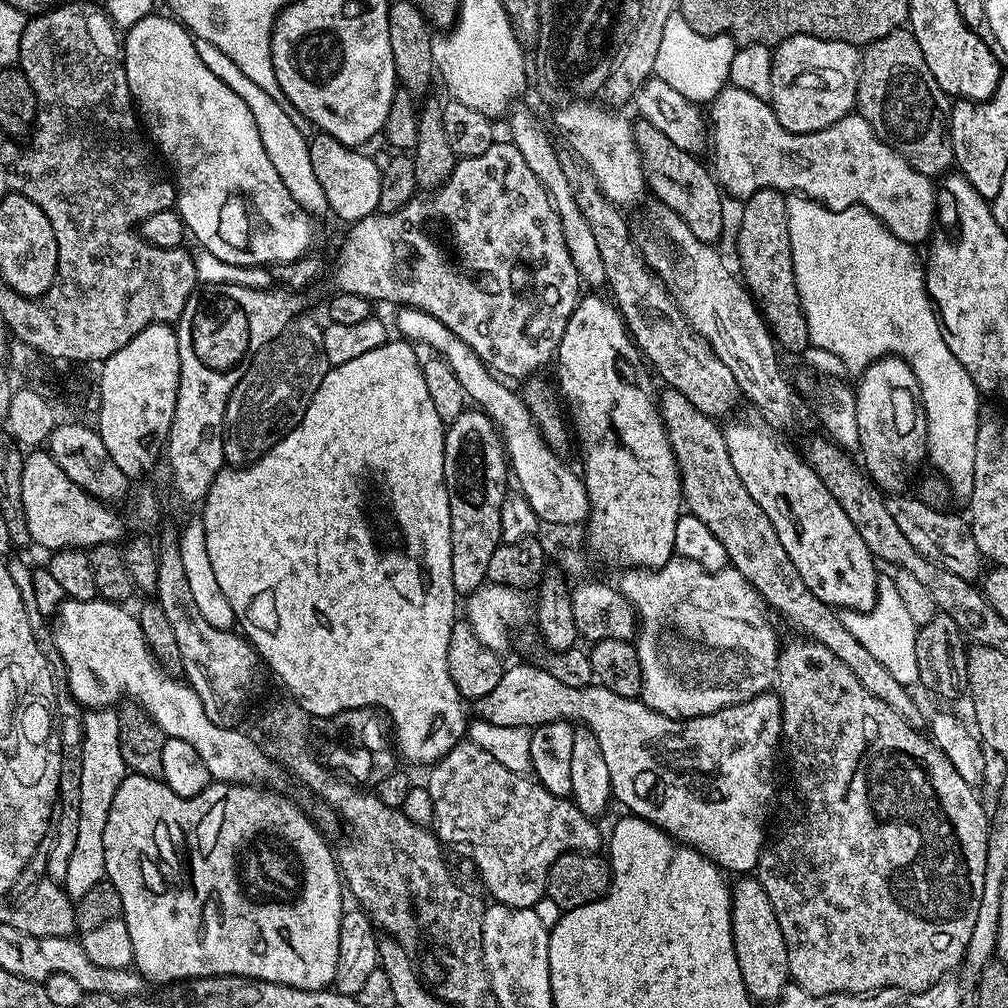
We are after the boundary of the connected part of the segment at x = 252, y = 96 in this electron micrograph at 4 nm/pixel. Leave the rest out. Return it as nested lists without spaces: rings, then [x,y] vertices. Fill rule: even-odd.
[[[196,40],[196,49],[198,58],[206,62],[210,74],[214,74],[214,78],[222,78],[222,82],[226,82],[226,86],[230,86],[230,90],[234,90],[234,94],[238,94],[242,102],[246,102],[258,126],[262,146],[266,148],[266,154],[270,154],[270,162],[274,162],[274,170],[278,170],[278,178],[286,182],[286,190],[290,190],[294,202],[298,202],[298,206],[302,206],[310,214],[327,213],[326,193],[322,191],[318,177],[314,174],[314,166],[310,166],[309,137],[302,135],[298,126],[294,126],[288,108],[284,104],[274,102],[274,98],[270,98],[270,94],[266,94],[262,86],[254,86],[254,82],[250,82],[250,78],[246,78],[246,74],[242,74],[242,70],[238,70],[238,66],[234,66],[234,62],[230,62],[230,58],[226,58],[226,54],[218,50],[218,46],[205,40]]]

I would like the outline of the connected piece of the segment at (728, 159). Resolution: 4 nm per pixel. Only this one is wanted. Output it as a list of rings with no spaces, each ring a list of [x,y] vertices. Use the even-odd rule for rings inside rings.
[[[725,86],[710,101],[706,120],[710,125],[710,144],[712,140],[710,171],[729,197],[747,198],[758,190],[775,188],[777,192],[799,194],[817,202],[837,200],[840,206],[859,206],[870,210],[899,240],[913,246],[923,245],[933,235],[937,223],[937,189],[932,188],[933,181],[926,174],[914,170],[914,166],[910,166],[910,162],[903,160],[890,146],[883,144],[866,118],[849,114],[822,130],[791,132],[778,122],[770,110],[769,101],[741,88]]]

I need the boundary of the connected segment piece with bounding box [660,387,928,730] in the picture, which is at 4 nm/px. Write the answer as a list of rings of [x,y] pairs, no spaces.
[[[669,387],[660,394],[660,416],[674,450],[676,465],[679,466],[683,503],[687,511],[704,522],[725,547],[729,565],[754,586],[773,611],[778,610],[800,628],[805,637],[826,646],[844,665],[849,666],[866,690],[890,705],[915,728],[925,729],[927,715],[924,716],[918,709],[909,694],[911,691],[895,681],[882,662],[878,662],[878,658],[846,630],[839,613],[806,586],[794,562],[783,549],[770,518],[747,493],[746,486],[735,473],[721,425],[713,417],[702,414],[681,391]]]

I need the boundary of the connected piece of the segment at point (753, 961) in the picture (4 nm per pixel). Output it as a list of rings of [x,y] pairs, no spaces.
[[[740,878],[731,885],[732,890],[732,933],[734,934],[734,954],[738,958],[738,970],[742,970],[742,982],[753,1001],[771,1002],[777,1000],[789,987],[788,955],[786,938],[782,938],[782,926],[778,926],[778,914],[770,906],[766,890],[762,890],[759,880]]]

